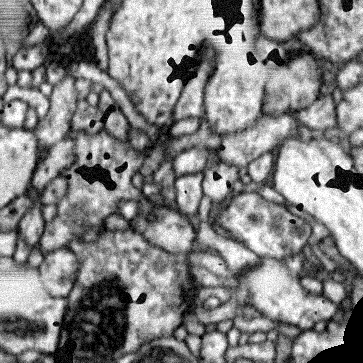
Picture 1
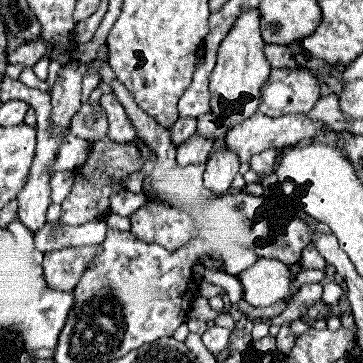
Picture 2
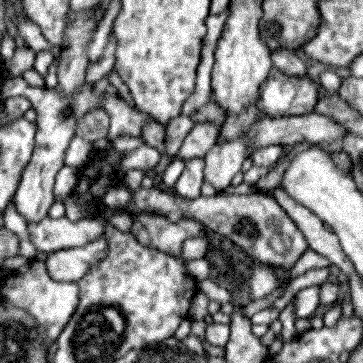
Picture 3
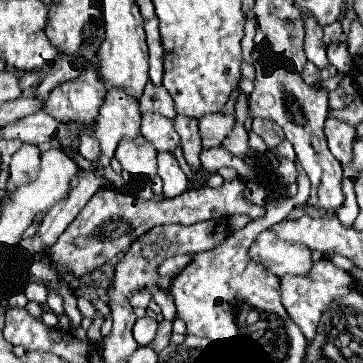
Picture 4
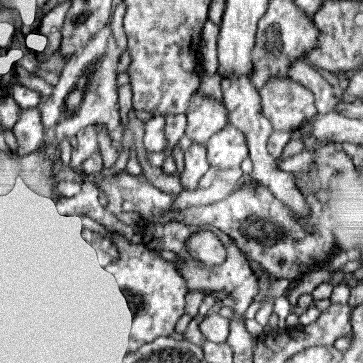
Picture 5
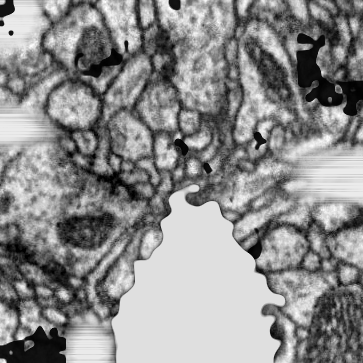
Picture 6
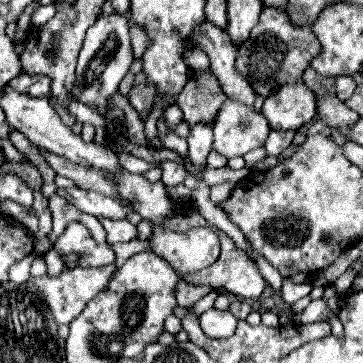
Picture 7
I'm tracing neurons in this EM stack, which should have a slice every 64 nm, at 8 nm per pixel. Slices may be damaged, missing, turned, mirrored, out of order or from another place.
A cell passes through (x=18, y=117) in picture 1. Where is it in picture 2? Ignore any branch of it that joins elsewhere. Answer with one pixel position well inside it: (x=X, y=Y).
(x=13, y=113)

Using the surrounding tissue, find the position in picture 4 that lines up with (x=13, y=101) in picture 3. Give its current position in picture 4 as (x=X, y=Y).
(x=349, y=101)

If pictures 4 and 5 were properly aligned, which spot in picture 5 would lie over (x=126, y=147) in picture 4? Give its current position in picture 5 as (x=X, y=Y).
(x=236, y=147)

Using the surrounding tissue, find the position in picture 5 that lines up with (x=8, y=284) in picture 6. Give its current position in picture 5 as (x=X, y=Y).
(x=354, y=284)

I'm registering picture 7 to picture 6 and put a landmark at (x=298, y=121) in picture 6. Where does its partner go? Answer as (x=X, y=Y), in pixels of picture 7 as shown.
(x=64, y=121)

